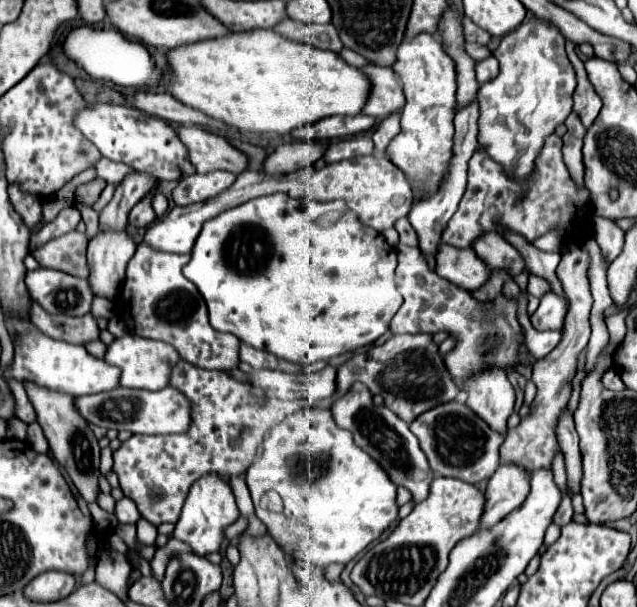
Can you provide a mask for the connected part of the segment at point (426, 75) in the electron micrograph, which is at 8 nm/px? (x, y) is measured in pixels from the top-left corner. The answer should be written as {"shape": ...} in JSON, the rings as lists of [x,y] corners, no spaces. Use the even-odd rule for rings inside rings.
{"shape":[[[419,33],[413,39],[405,39],[397,49],[397,61],[393,65],[393,71],[399,75],[405,91],[405,107],[401,111],[401,133],[391,141],[387,153],[389,159],[403,169],[403,173],[411,179],[413,195],[425,197],[439,189],[441,179],[445,175],[447,163],[451,159],[451,145],[453,145],[453,109],[455,109],[455,63],[447,57],[441,41],[431,33]]]}

